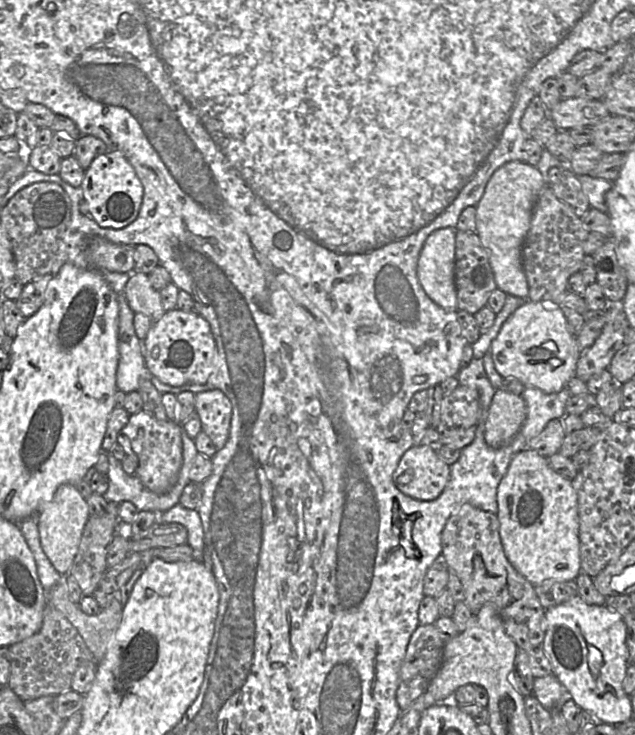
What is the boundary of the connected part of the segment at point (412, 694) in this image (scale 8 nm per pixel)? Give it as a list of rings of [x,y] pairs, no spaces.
[[[420,624],[413,632],[400,668],[396,701],[402,711],[426,692],[443,663],[445,641],[434,624]]]

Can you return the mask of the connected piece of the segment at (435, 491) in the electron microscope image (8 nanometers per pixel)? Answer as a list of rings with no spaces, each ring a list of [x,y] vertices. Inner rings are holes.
[[[414,445],[401,457],[393,474],[395,486],[420,501],[437,499],[450,478],[450,466],[429,446]]]

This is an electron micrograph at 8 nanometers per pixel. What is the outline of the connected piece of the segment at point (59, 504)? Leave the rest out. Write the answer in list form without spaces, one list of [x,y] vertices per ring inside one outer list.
[[[62,484],[55,491],[52,499],[43,503],[37,512],[42,550],[60,575],[67,574],[78,551],[83,529],[90,516],[87,502],[75,485]]]

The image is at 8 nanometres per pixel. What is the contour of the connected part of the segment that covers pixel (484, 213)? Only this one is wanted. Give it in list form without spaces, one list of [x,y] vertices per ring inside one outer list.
[[[510,161],[493,173],[476,205],[476,233],[488,253],[497,288],[507,296],[528,299],[523,245],[530,229],[537,197],[545,186],[536,166],[524,161]]]

